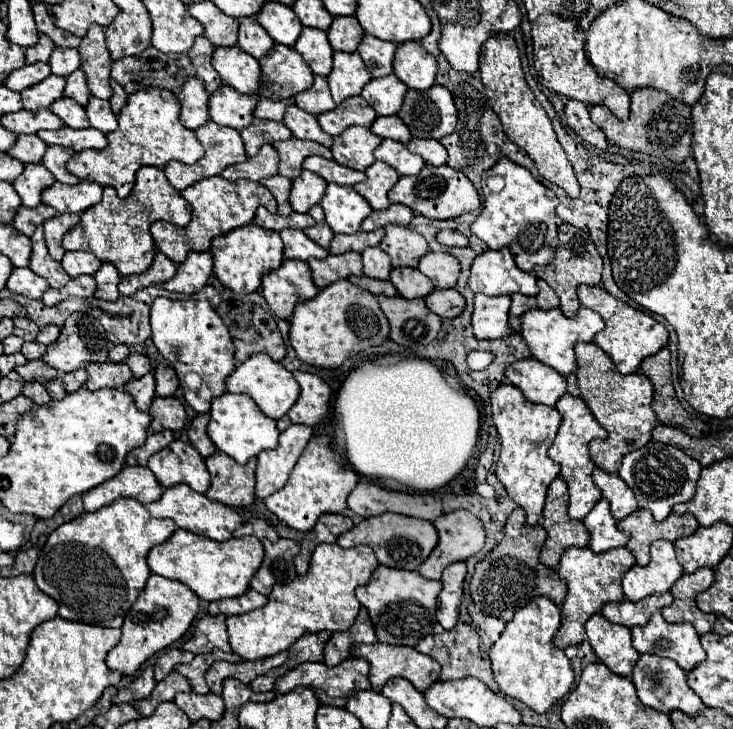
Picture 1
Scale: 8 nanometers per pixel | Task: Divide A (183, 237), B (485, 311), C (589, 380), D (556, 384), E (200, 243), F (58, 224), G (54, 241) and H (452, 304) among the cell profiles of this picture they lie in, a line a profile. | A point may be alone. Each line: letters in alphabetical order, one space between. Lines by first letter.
A E
B
C
D
F G
H

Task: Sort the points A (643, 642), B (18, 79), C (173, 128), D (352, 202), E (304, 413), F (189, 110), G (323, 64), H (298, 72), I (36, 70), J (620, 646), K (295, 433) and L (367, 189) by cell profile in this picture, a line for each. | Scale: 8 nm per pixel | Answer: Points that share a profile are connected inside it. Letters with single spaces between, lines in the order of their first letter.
A
B I
C
D
E
F
G
H
J
K
L

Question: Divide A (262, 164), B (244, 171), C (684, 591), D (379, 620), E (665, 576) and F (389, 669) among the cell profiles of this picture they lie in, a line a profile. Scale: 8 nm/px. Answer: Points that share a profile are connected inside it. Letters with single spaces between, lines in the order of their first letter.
A B
C
D
E
F

